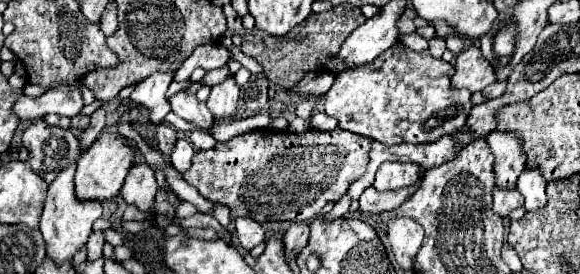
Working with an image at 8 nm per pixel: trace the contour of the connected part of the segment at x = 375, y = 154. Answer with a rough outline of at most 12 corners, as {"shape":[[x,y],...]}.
{"shape":[[453,135],[433,143],[373,143],[365,177],[347,189],[359,199],[381,163],[399,161],[431,169],[455,159]]}

